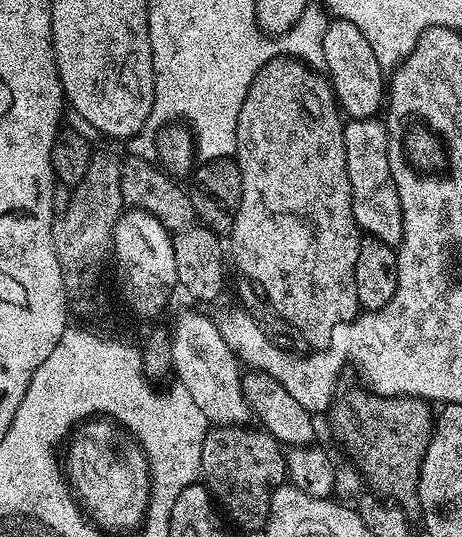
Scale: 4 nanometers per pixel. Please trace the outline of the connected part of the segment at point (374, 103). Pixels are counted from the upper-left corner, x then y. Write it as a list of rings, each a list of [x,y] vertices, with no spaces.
[[[330,19],[323,34],[323,54],[327,79],[342,113],[355,120],[376,117],[387,96],[387,76],[375,58],[375,50],[371,50],[371,42],[363,38],[363,30],[349,20]]]

